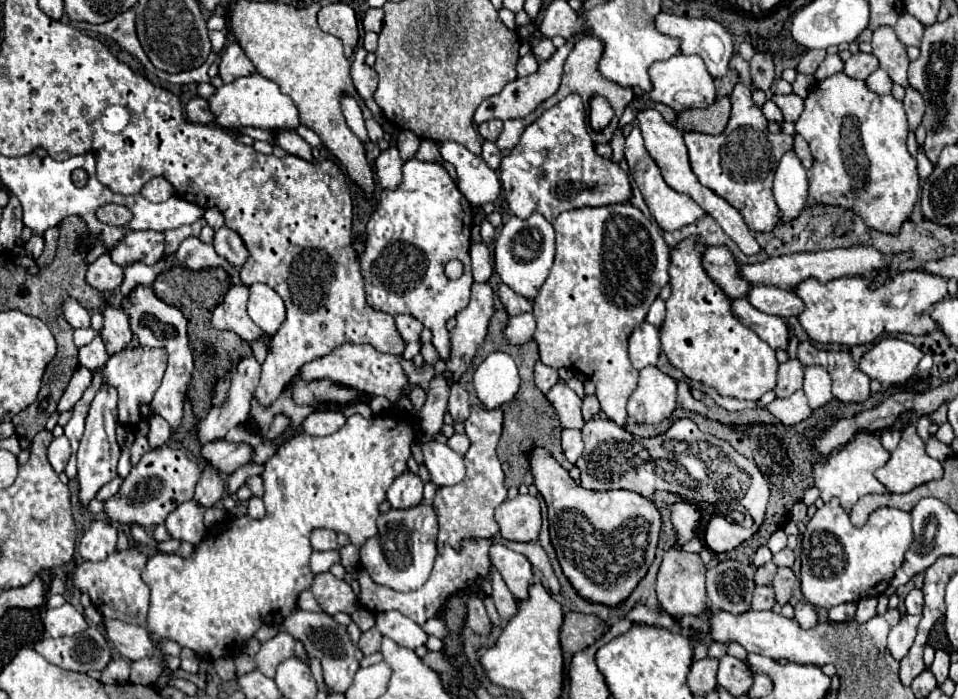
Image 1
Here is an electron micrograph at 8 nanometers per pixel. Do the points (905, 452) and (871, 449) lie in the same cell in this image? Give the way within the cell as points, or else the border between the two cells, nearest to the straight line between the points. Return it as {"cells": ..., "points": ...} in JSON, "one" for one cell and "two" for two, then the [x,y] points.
{"cells":"two","points":[[887,492],[886,487],[876,479],[874,473],[890,460],[891,452]]}

